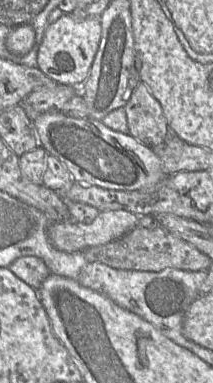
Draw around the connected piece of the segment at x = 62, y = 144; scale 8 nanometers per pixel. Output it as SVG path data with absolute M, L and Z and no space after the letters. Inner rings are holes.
M57 111L39 115L34 119L33 126L39 139L39 147L44 148L48 155L56 157L67 168L74 182L109 190L137 191L152 188L167 177L157 149L143 145L129 133L108 128L101 120L73 118Z

